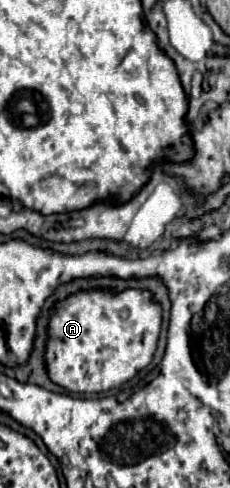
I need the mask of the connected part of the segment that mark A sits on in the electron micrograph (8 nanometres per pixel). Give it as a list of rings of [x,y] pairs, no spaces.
[[[110,289],[76,291],[50,309],[44,349],[46,373],[50,381],[64,387],[68,393],[93,395],[120,387],[152,361],[160,335],[160,325],[162,307],[146,289],[124,289],[120,293],[112,293]]]

